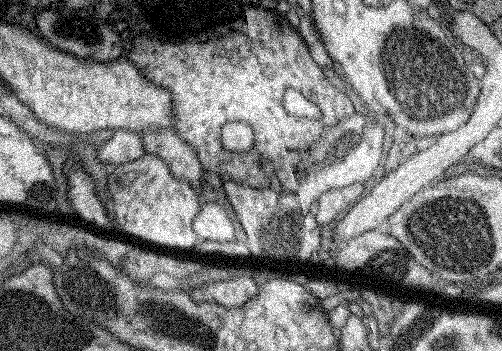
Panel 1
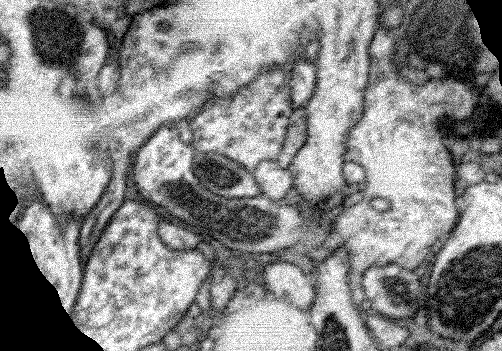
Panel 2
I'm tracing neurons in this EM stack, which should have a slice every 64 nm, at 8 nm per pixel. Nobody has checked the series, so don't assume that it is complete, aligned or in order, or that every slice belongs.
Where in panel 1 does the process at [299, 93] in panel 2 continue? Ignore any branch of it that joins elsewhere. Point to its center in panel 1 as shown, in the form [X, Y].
[121, 146]

